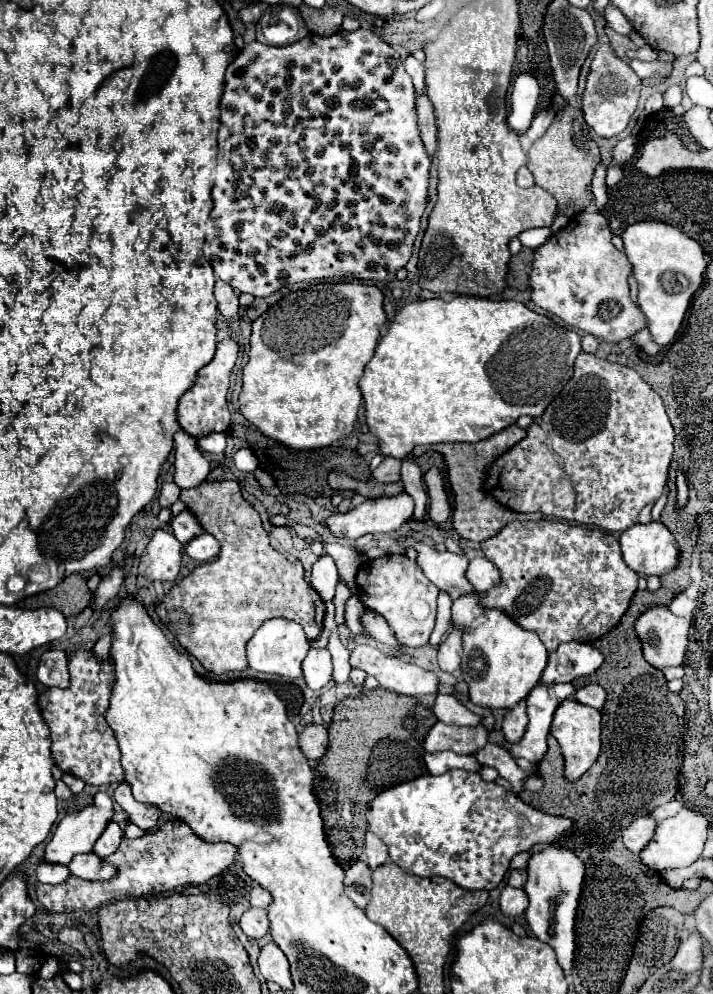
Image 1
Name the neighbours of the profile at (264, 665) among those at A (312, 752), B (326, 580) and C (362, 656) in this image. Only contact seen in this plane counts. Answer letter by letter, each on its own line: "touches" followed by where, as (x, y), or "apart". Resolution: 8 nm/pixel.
A: apart
B: apart
C: apart

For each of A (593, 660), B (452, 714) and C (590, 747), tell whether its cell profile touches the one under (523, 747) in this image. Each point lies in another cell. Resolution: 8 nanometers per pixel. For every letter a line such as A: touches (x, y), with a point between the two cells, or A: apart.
A: touches (554, 684)
B: apart
C: touches (555, 711)

